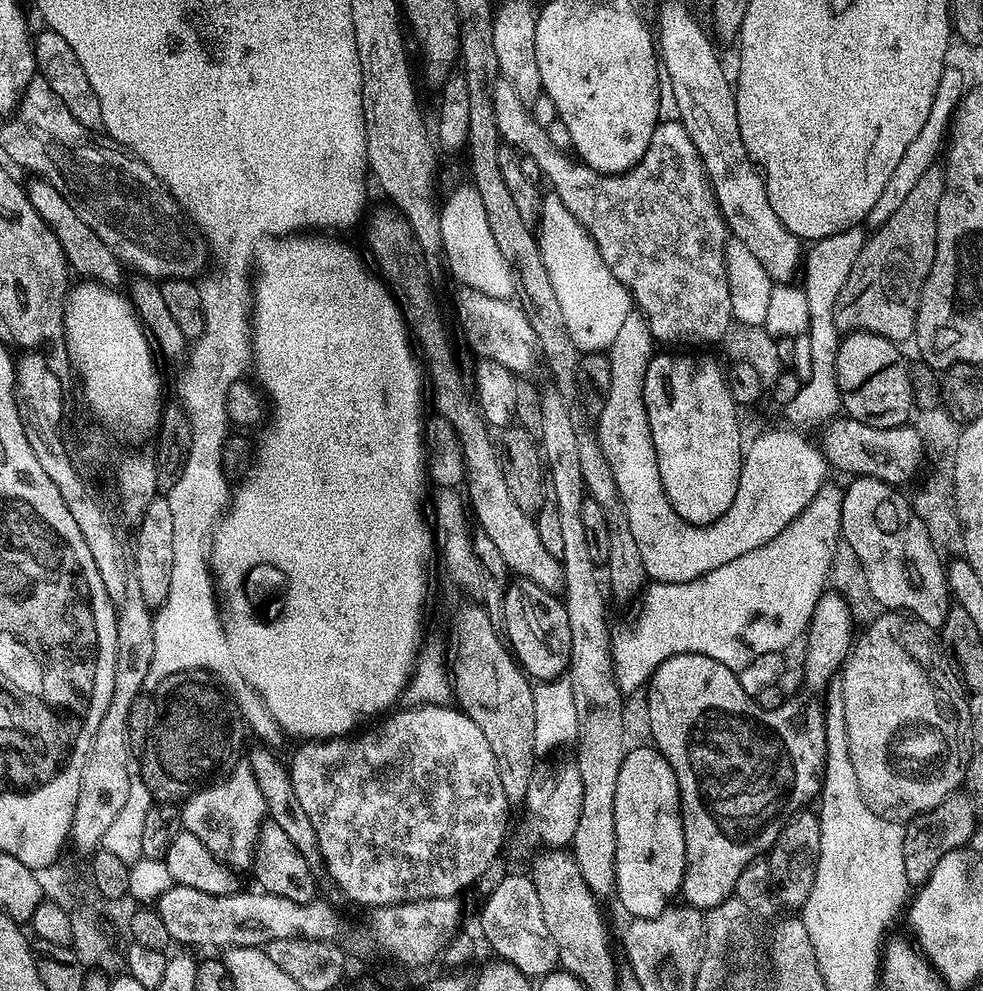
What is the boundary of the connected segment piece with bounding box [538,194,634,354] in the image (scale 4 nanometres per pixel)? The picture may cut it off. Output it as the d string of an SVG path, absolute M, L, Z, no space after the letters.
M555 194L543 197L538 221L538 239L542 250L542 262L550 274L550 283L554 285L554 295L562 305L562 315L566 318L566 327L570 329L570 338L581 354L585 352L604 352L611 348L622 322L632 311L632 295L610 274L598 246L590 238L587 230L562 206Z

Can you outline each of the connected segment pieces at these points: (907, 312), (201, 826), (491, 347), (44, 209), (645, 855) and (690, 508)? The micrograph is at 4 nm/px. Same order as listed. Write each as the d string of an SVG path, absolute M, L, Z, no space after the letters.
M940 166L926 170L897 212L890 214L884 225L865 239L862 254L858 254L850 278L846 278L846 286L838 294L838 306L834 306L834 318L841 333L873 332L895 342L915 337L922 286L930 274L930 266L934 266L944 171Z
M244 762L237 763L223 778L189 796L180 808L183 831L194 834L210 854L232 870L251 869L267 814L268 806L258 788L258 778Z
M460 286L457 289L456 324L460 327L461 338L473 352L473 357L498 362L498 366L506 366L506 370L510 370L518 378L532 374L528 372L536 368L540 342L534 334L534 326L530 326L519 303L511 299L494 298L472 288Z
M32 178L29 181L29 184L26 184L26 191L30 206L34 206L34 210L42 218L42 222L46 222L46 226L58 238L64 251L67 267L71 271L73 268L85 281L103 286L108 290L116 290L120 283L123 285L125 269L122 267L120 259L110 250L110 246L106 246L106 242L102 242L102 238L98 238L98 234L94 234L94 230L90 230L90 226L86 226L86 222L82 222L82 218L78 218L78 214L74 214L72 207L56 193L54 186L50 186L39 178Z
M655 746L648 748L629 747L622 758L622 770L618 770L618 787L614 789L614 834L616 835L616 890L615 899L620 899L620 904L629 913L629 917L650 918L662 914L664 908L669 907L675 896L681 895L684 886L684 867L686 866L686 842L684 841L684 831L682 830L682 814L680 813L680 791L678 790L678 778L663 756Z
M664 350L664 353L653 355L651 362L646 366L646 378L644 379L644 405L646 406L646 418L650 422L650 438L654 442L654 454L658 458L658 474L662 478L662 486L666 490L666 498L670 498L670 506L688 524L703 526L720 520L730 510L734 502L734 494L738 494L738 482L740 473L744 471L745 445L740 445L740 416L738 405L732 397L729 377L726 368L723 368L712 356L691 356L688 350Z

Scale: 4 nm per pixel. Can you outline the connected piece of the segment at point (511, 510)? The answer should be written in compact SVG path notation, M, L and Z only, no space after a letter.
M395 210L382 213L380 220L372 220L368 224L368 244L372 247L372 256L376 259L377 266L380 267L379 275L396 297L396 303L404 314L404 323L407 324L411 339L418 349L427 387L428 384L432 387L435 415L450 422L454 434L457 435L464 459L463 483L468 486L466 500L475 523L476 520L480 523L477 524L479 531L494 541L494 546L502 553L509 573L515 574L521 580L534 582L547 592L563 593L564 566L560 557L546 550L542 538L538 538L535 519L514 503L514 498L506 486L506 474L502 474L500 453L493 429L489 428L484 420L469 377L466 372L464 376L459 362L456 361L456 352L448 341L448 328L440 317L440 308L436 305L435 294L432 293L432 280L428 277L430 269L424 260L420 243L414 238L410 222Z

